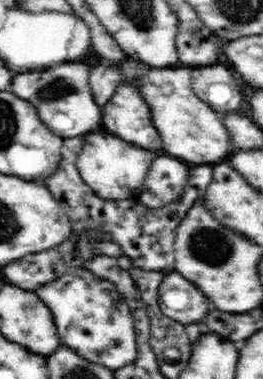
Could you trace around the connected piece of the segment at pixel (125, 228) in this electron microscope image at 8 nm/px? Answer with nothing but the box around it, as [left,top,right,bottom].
[37,152,213,272]

